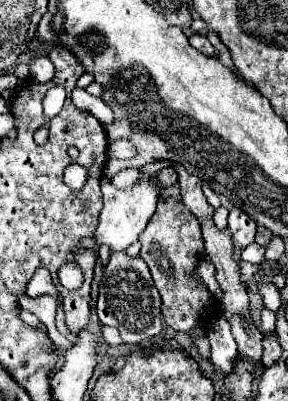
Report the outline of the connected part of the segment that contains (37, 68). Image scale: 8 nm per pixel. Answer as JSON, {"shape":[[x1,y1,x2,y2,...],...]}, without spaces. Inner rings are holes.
{"shape":[[35,56,33,62,29,64,29,78,33,82,49,82,55,74,55,68,47,56]]}

